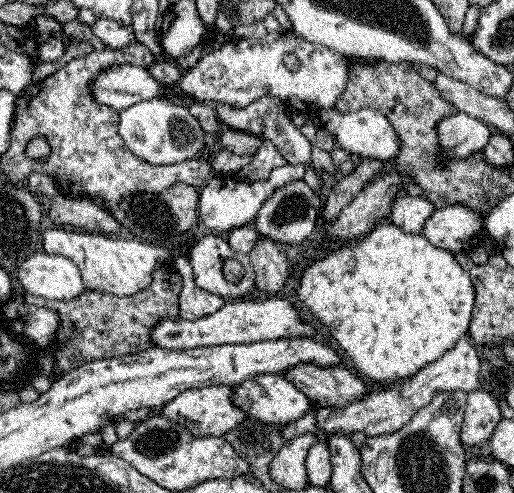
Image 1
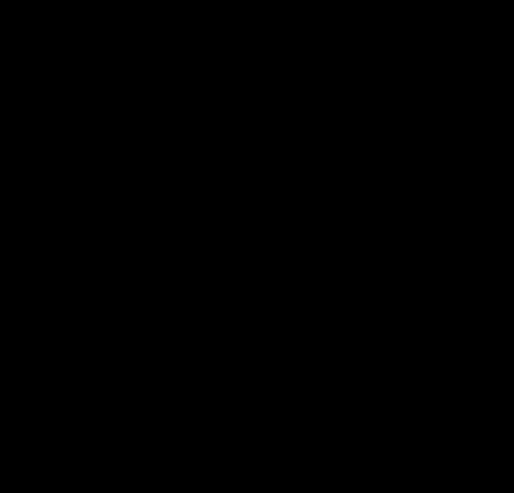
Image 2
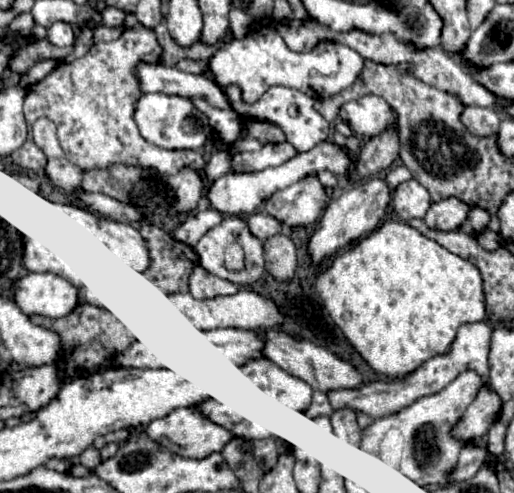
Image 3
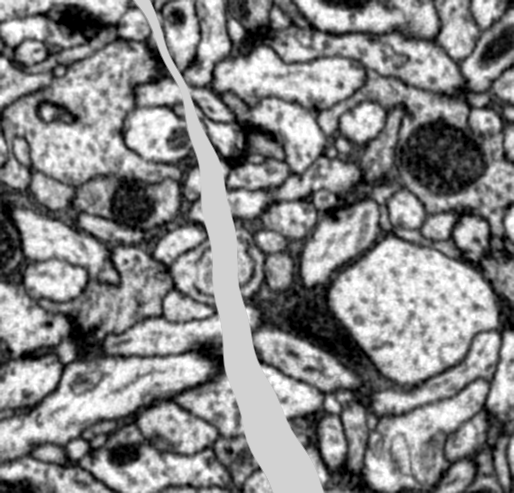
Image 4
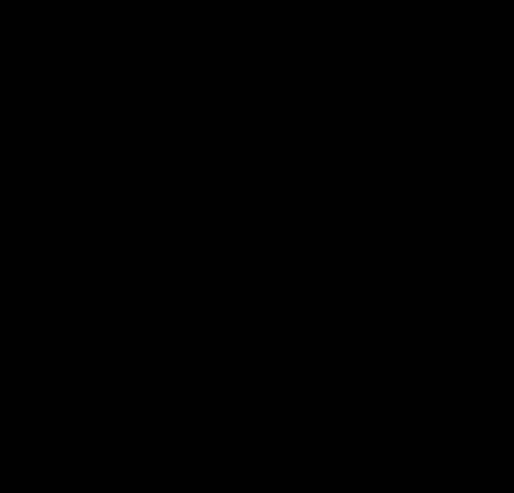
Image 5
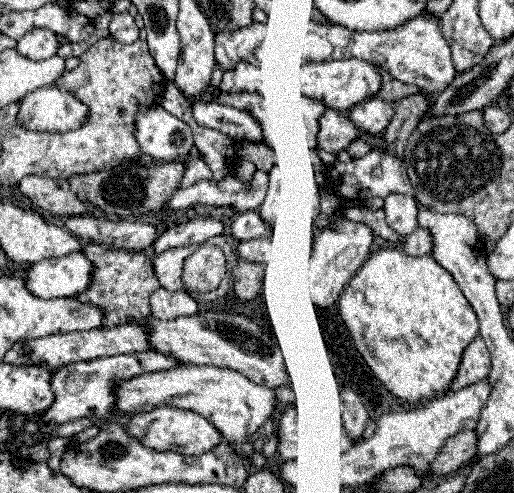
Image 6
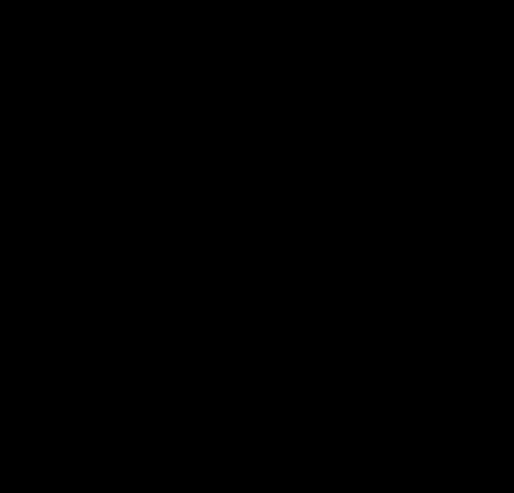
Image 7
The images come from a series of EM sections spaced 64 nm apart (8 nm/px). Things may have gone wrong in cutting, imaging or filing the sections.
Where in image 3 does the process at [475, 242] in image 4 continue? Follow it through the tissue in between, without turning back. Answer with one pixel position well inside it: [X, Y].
[478, 220]

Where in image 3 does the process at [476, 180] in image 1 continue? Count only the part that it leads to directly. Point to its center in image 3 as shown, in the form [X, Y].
[435, 148]

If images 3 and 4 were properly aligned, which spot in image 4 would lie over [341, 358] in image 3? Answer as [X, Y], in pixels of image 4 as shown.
[350, 361]

